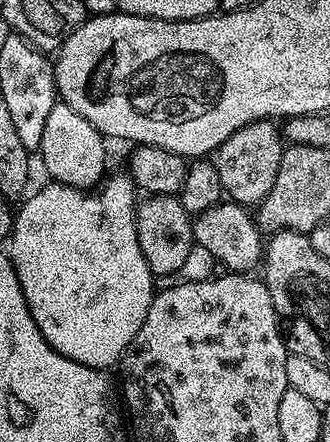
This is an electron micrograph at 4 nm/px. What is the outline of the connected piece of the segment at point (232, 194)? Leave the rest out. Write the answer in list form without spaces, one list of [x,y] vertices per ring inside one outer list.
[[[273,120],[254,121],[251,125],[240,127],[240,131],[228,135],[228,139],[224,139],[224,143],[212,157],[223,194],[236,205],[261,205],[268,191],[272,191],[272,183],[276,183],[276,171],[280,171],[283,148],[284,138]]]

